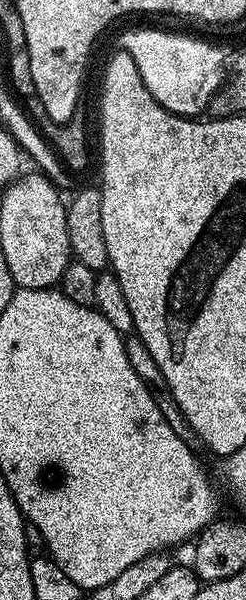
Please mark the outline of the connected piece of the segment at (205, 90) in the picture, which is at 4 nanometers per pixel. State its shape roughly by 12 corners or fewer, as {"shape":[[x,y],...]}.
{"shape":[[160,29],[118,43],[170,113],[203,114],[225,82],[221,49]]}

